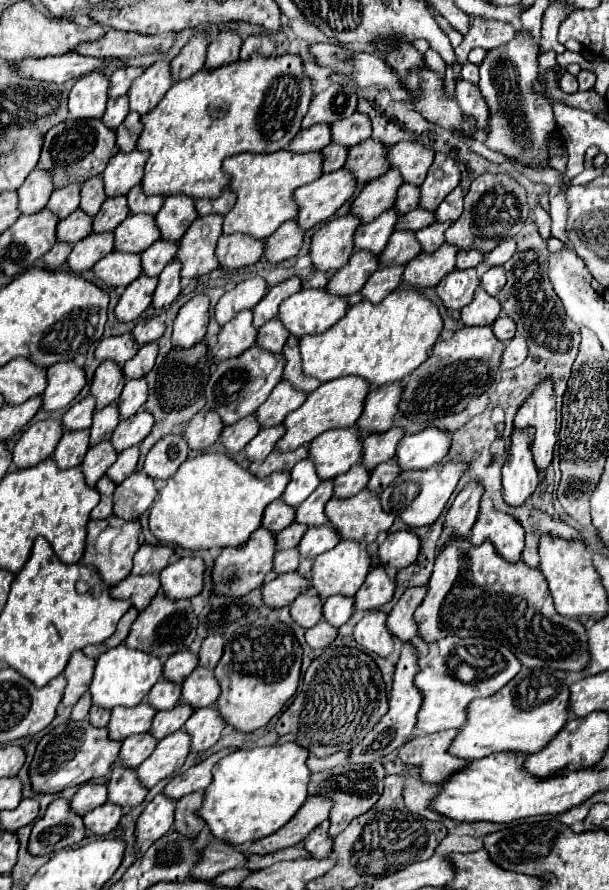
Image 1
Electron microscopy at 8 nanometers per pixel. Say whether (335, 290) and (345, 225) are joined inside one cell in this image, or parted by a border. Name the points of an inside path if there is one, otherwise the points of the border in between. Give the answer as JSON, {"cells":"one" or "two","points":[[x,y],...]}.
{"cells":"two","points":[[331,275],[334,275],[336,272],[338,272],[338,270],[340,270],[340,268],[343,268],[348,263],[350,256],[355,251]]}

